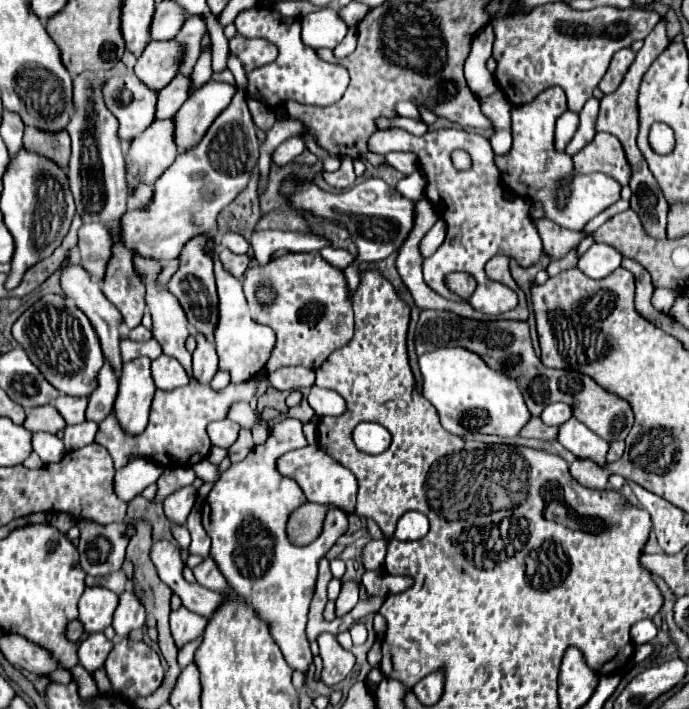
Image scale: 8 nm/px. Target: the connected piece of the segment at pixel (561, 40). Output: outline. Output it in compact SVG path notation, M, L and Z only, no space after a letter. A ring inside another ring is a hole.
M554 2L554 4L542 4L532 8L528 14L510 14L492 20L494 26L494 60L498 64L494 76L498 80L500 90L506 94L510 104L522 106L532 102L542 90L550 86L562 86L568 96L568 108L572 112L580 112L586 100L592 96L592 90L598 86L602 76L608 70L610 58L620 48L630 46L636 40L644 40L652 28L660 22L660 14L654 10L620 10L612 6L592 8L592 10L574 10L566 2Z

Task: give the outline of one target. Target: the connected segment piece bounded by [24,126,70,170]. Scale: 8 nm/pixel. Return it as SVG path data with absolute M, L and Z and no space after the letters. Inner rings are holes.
M26 126L24 132L24 146L30 152L40 152L40 156L48 156L48 160L56 160L64 170L68 170L68 152L70 152L70 136L68 132L48 134L36 128Z

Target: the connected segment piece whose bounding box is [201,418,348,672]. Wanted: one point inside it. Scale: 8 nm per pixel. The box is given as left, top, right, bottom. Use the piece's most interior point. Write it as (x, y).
(245, 514)

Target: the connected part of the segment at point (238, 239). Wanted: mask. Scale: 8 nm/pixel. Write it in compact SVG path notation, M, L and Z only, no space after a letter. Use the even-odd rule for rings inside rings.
M226 232L222 238L220 238L220 244L226 246L228 250L236 252L236 254L246 254L250 250L250 244L244 236L236 234L236 232Z

